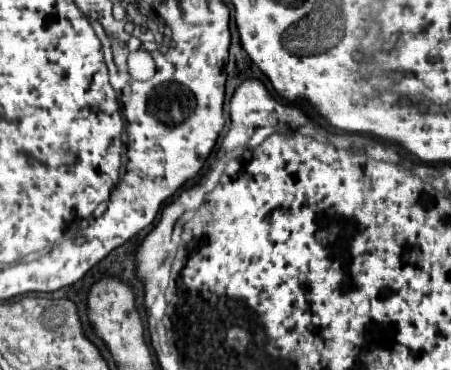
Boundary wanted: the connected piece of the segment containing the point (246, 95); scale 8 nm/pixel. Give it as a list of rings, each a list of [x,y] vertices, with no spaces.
[[[246,79],[242,81],[242,85],[236,87],[232,99],[230,99],[230,127],[222,139],[222,145],[220,145],[220,155],[234,149],[234,147],[242,147],[244,143],[250,141],[252,133],[256,127],[266,127],[266,125],[276,125],[276,123],[288,123],[290,127],[298,127],[302,123],[306,123],[306,113],[302,111],[302,107],[298,105],[292,105],[294,111],[290,111],[288,107],[284,109],[286,103],[280,103],[278,99],[272,97],[272,93],[266,89],[266,85],[258,79]]]

